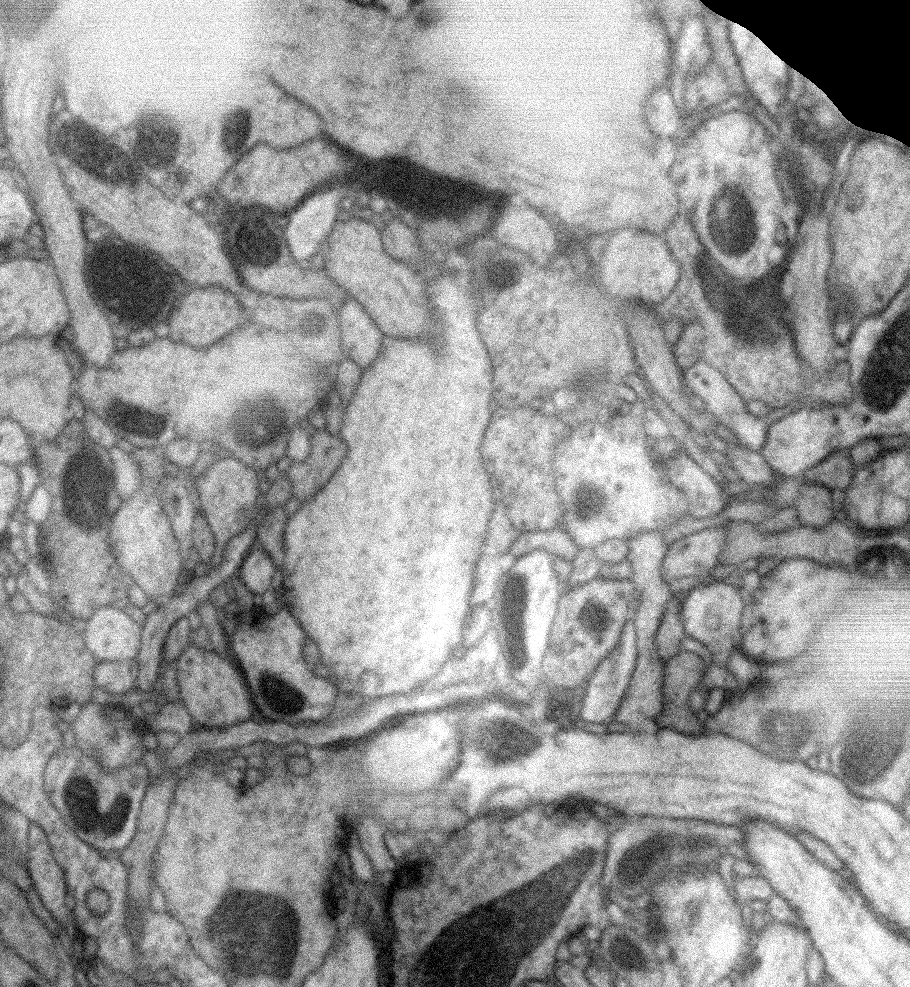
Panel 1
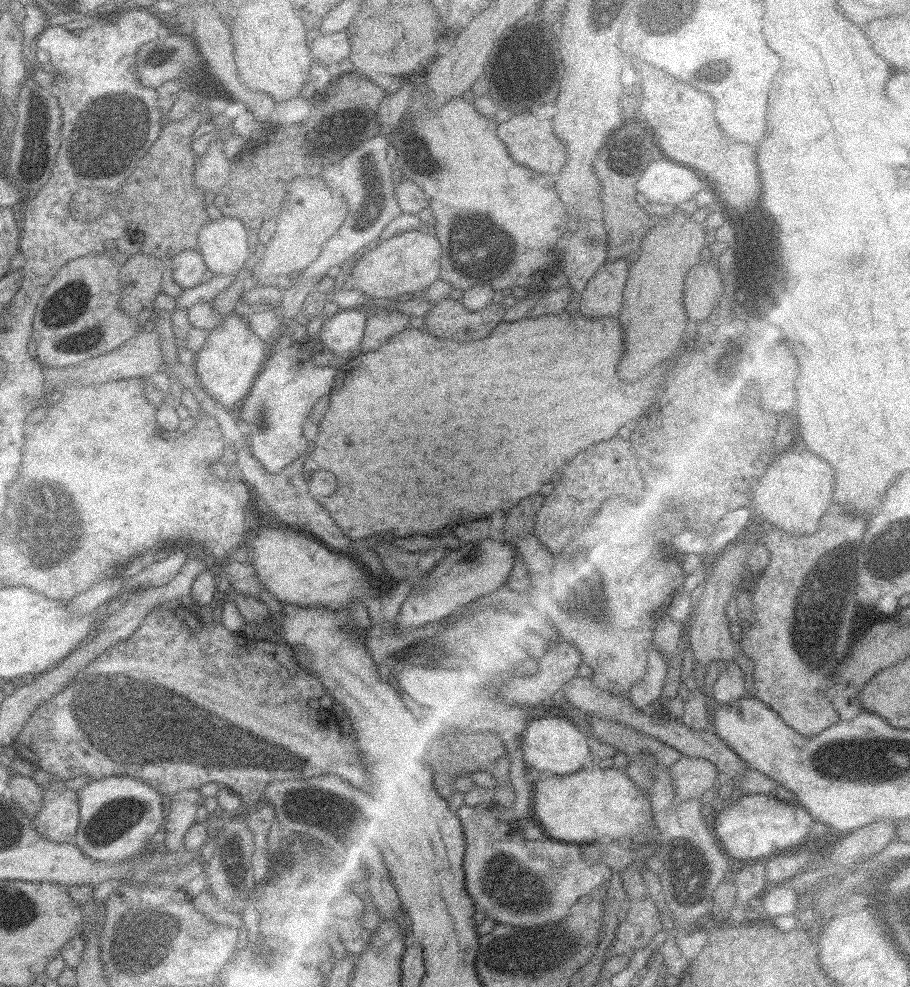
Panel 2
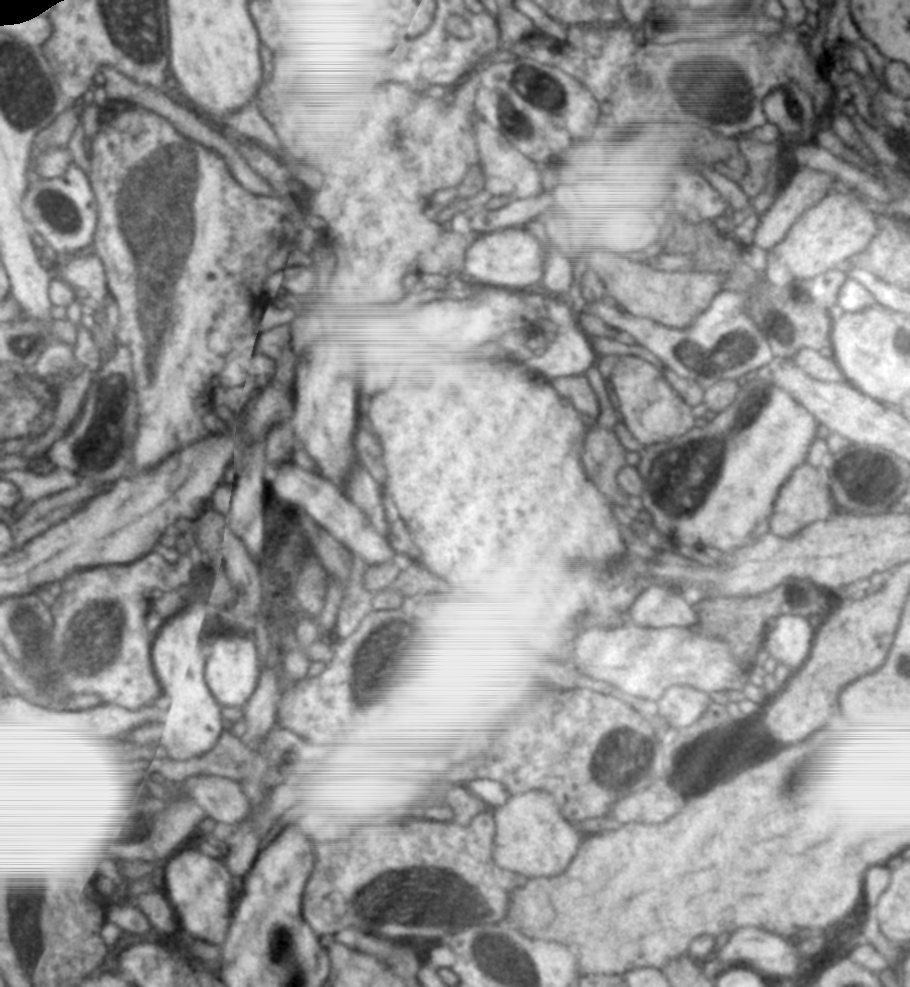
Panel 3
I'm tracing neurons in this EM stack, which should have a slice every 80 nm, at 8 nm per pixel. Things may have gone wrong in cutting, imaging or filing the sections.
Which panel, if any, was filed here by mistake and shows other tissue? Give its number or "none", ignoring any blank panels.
none

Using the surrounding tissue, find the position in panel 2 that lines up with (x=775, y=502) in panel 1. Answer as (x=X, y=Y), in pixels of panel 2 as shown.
(x=683, y=739)

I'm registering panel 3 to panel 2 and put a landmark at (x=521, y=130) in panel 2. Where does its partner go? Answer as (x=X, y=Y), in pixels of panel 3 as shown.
(x=808, y=492)

